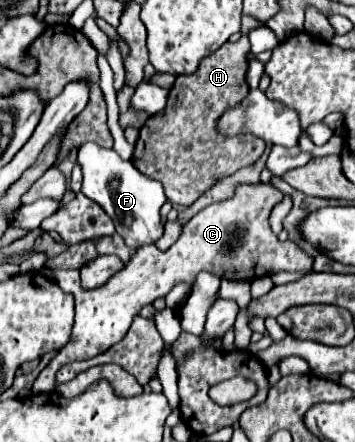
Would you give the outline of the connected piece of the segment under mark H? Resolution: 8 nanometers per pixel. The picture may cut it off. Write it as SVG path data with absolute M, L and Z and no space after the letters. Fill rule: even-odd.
M240 37L238 43L228 41L218 51L204 57L196 73L178 75L174 87L170 89L168 107L152 115L140 129L140 137L132 153L132 163L140 173L162 183L168 201L174 205L190 207L222 177L228 177L242 167L254 165L266 149L264 139L252 133L238 133L228 137L220 135L216 129L218 119L228 111L228 107L242 103L250 91L246 83L248 51L248 37Z

